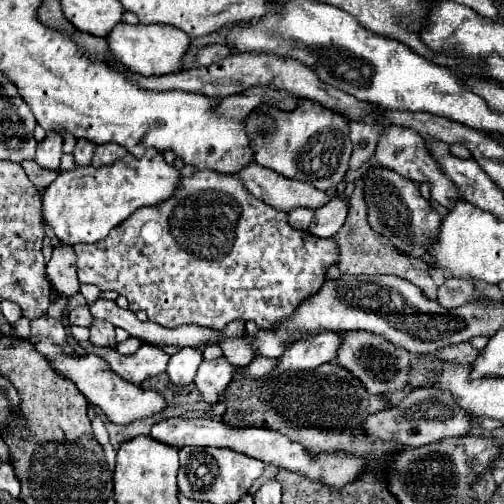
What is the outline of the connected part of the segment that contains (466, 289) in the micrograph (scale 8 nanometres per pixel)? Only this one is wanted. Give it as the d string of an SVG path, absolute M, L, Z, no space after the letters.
M448 278L444 284L438 286L436 302L440 302L440 306L444 308L460 308L472 298L474 298L474 284L470 280Z

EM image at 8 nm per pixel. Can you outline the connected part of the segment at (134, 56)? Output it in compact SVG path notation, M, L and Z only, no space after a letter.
M118 24L110 36L108 36L108 46L112 54L116 54L124 66L128 66L132 72L140 76L164 76L164 74L174 74L182 70L184 64L184 54L192 46L192 40L188 34L174 26L160 26L160 24Z

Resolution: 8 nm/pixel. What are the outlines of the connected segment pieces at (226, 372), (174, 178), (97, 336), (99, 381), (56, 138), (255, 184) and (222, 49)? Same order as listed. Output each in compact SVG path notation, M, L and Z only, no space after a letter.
M226 358L204 360L194 378L194 384L202 400L210 406L218 404L232 382L232 374L234 374L234 368L232 364L226 362Z
M146 152L142 158L136 158L132 154L128 154L126 158L114 162L112 166L102 166L102 168L94 168L94 166L78 166L74 170L68 172L58 172L58 178L46 186L42 190L42 222L48 224L54 232L54 236L62 242L62 244L92 244L92 242L100 242L102 238L108 236L108 232L118 226L120 222L124 222L128 216L132 216L138 208L142 206L154 206L160 204L162 200L170 198L174 194L174 190L180 184L180 172L174 166L168 166L162 158L162 154L158 152Z
M94 320L90 326L90 342L100 348L112 348L116 350L116 338L114 338L114 326L104 320Z
M40 338L34 342L36 350L50 362L50 366L54 366L52 370L56 370L62 378L68 378L70 382L76 384L76 388L86 396L86 400L94 406L98 406L106 418L114 424L130 424L142 418L148 418L152 414L158 414L162 410L168 408L166 400L154 392L154 390L142 390L136 384L130 384L126 380L122 380L120 376L116 376L108 362L92 352L84 352L84 354L76 354L76 352L64 352L62 346L58 346L56 342L52 342L50 338Z
M48 132L46 138L38 144L36 162L38 162L42 168L58 170L58 166L60 166L60 156L62 156L62 136L60 136L58 132Z
M248 164L236 176L244 182L250 194L274 206L276 210L290 212L298 206L316 210L318 206L326 206L330 202L326 192L316 190L314 186L306 186L306 182L284 178L278 172L258 164Z
M214 44L214 46L206 46L206 48L198 50L196 60L198 60L200 66L210 66L212 62L218 62L218 60L222 60L222 58L226 58L226 56L230 56L230 50L228 50L226 46Z

